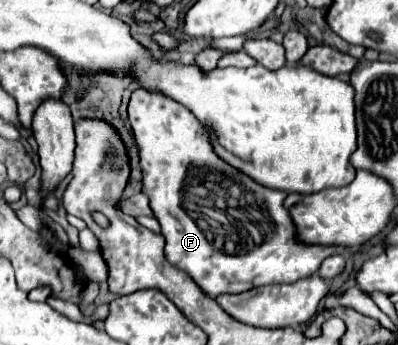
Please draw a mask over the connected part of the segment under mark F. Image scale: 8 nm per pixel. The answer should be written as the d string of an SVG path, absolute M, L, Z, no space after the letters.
M136 90L132 92L130 96L130 104L128 104L128 120L130 120L130 126L132 126L132 132L134 132L134 138L136 138L136 144L138 144L138 152L140 152L140 168L142 168L142 192L150 198L150 208L156 216L156 220L160 222L162 226L162 234L166 238L166 246L164 246L164 254L168 258L168 262L172 262L176 268L184 270L190 274L190 278L194 282L198 282L198 286L208 294L208 296L220 296L220 294L238 294L238 292L244 292L244 290L250 290L252 286L264 286L264 284L292 284L296 280L302 280L306 276L312 276L318 272L320 264L328 258L328 256L334 256L334 254L354 254L356 248L344 248L344 246L312 246L312 244L304 244L298 240L296 236L296 226L292 222L292 216L290 212L284 208L284 200L286 200L286 192L282 190L272 190L272 188L266 188L258 182L254 182L250 176L242 174L240 170L232 168L230 164L226 164L212 148L212 142L210 142L210 134L208 130L198 122L198 118L188 110L184 108L182 104L174 102L172 98L166 98L162 92L154 90L154 92L148 92L148 90Z

